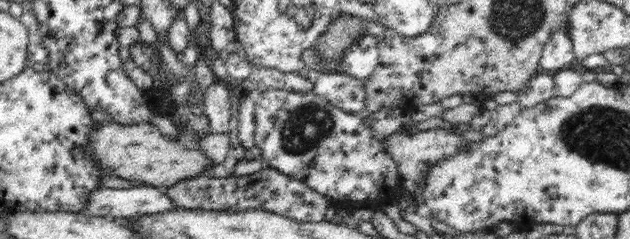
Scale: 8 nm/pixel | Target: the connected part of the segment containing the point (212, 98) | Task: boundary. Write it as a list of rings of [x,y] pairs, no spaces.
[[[215,80],[204,93],[204,116],[208,119],[210,133],[228,133],[232,106],[230,100],[237,92],[229,91],[227,85],[219,80]]]

